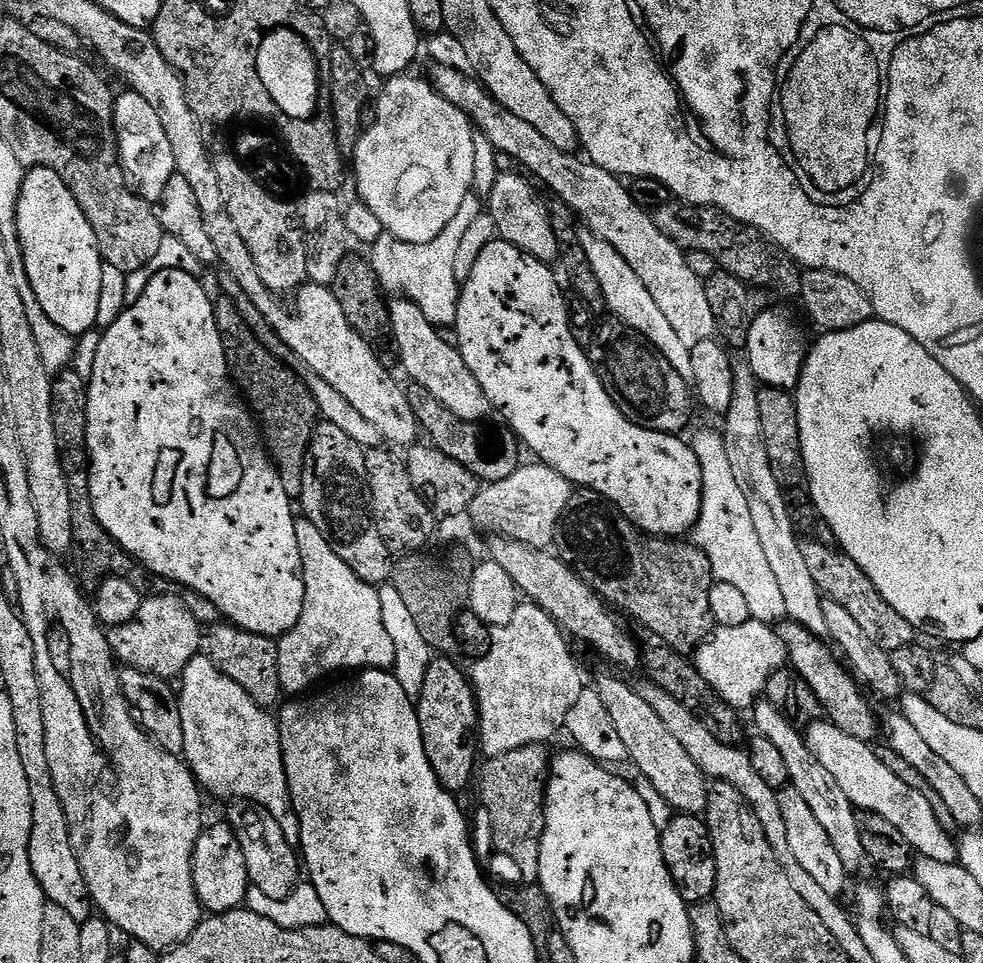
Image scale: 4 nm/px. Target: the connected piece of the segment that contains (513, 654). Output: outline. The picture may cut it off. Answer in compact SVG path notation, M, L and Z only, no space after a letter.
M521 603L516 616L505 628L495 633L490 654L479 657L470 668L470 679L475 687L482 721L482 744L492 754L516 751L532 745L547 745L565 727L580 699L586 696L584 672L572 653L569 637L559 624L537 604Z

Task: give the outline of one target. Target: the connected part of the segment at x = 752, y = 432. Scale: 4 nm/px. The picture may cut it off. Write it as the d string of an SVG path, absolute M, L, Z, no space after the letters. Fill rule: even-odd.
M748 366L737 367L734 373L734 400L726 411L726 418L728 418L726 439L733 464L742 477L755 507L760 512L764 511L764 518L762 514L762 519L759 521L760 536L767 545L772 566L780 580L795 623L803 624L804 627L811 629L822 638L827 637L827 632L832 632L834 628L829 616L829 609L826 607L825 597L814 582L814 574L810 570L808 558L804 554L802 540L796 537L796 528L792 525L791 514L788 513L788 500L784 497L784 488L780 485L778 478L780 476L767 452L767 442L764 438L763 422L760 417L761 389L758 387L757 376Z

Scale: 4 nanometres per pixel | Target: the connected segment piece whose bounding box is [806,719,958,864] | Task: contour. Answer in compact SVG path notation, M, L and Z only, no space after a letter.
M827 719L817 720L806 728L806 743L815 761L837 780L838 785L852 799L857 809L886 818L891 825L898 826L902 836L925 860L937 860L943 864L955 864L958 860L958 844L948 837L940 825L932 804L916 788L911 788L896 772L891 772L865 741L854 738Z

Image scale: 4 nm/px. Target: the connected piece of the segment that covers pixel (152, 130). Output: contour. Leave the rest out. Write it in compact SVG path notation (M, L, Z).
M131 90L115 97L116 135L120 146L120 162L130 181L131 187L149 202L163 201L164 191L173 176L177 175L174 146L171 145L160 109L149 97Z

